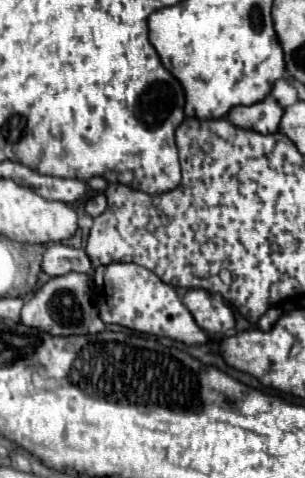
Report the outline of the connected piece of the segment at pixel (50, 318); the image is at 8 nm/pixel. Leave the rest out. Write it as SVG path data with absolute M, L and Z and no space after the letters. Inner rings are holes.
M66 273L60 277L52 277L52 281L44 283L36 295L24 303L22 307L22 323L28 327L36 327L40 331L52 333L52 335L70 335L70 333L98 333L106 325L102 323L98 309L92 303L90 293L90 275L84 273Z

